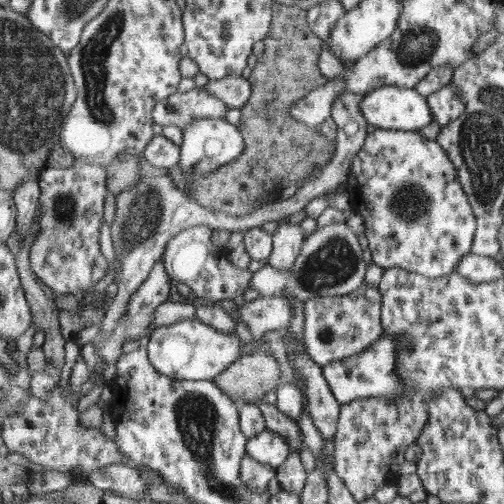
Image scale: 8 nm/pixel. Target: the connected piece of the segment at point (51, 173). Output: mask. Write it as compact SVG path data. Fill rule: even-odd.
M80 161L71 167L55 169L49 166L40 174L39 201L42 211L36 237L30 244L30 266L58 296L80 294L108 274L108 260L100 251L106 189L106 168L102 165Z

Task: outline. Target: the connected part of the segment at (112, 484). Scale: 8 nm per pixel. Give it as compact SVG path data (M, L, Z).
M110 464L88 474L94 487L114 491L122 496L136 496L142 490L147 497L146 481L140 471L127 464Z

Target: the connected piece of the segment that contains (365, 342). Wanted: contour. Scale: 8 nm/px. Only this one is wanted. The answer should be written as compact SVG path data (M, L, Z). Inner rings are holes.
M366 282L354 292L346 295L317 296L304 301L304 344L310 358L318 366L331 361L344 360L370 348L382 334L382 294L379 288L372 288Z

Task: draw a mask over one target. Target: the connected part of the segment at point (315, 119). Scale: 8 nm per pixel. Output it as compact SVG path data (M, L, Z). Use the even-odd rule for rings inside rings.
M341 77L334 81L328 80L325 85L316 88L296 103L292 103L292 109L290 109L292 118L311 128L319 127L326 118L331 116L331 108L336 102L336 97L346 92L343 86L345 85Z

